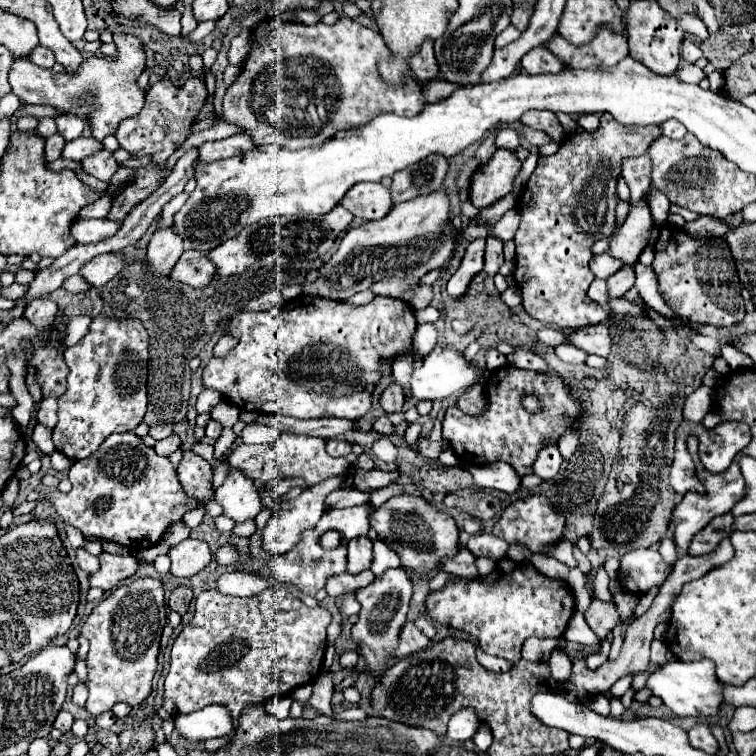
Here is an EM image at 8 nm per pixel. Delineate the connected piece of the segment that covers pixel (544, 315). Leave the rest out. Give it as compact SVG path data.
M603 114L597 130L575 132L571 138L565 138L557 154L539 158L537 168L531 174L531 180L527 182L519 202L521 226L515 234L517 264L513 276L523 298L523 308L529 316L571 330L609 320L609 312L587 296L587 288L593 282L593 274L589 270L589 260L593 258L591 246L597 240L611 236L615 230L615 206L619 202L615 186L621 176L621 162L625 158L637 158L645 154L651 142L657 138L659 126L657 130L649 130L643 126L625 126L619 124L613 116Z

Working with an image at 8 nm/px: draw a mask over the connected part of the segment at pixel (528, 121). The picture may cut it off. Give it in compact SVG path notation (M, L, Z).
M531 110L531 112L525 112L521 116L521 124L529 126L529 128L535 128L535 130L547 132L557 144L561 144L561 140L563 140L561 124L555 118L555 112L551 112L551 110Z

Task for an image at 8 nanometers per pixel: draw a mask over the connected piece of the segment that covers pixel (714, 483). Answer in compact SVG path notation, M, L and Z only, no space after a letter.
M689 436L687 438L687 450L697 466L697 476L699 480L703 482L705 486L705 494L685 494L683 500L675 506L673 510L673 516L671 516L671 528L673 528L673 542L677 546L677 550L681 552L687 552L693 536L703 530L715 516L721 516L721 514L727 514L731 512L731 508L743 498L745 494L745 482L743 482L743 476L741 476L741 470L739 470L739 456L735 456L735 460L731 462L731 466L721 472L721 474L711 474L703 468L701 460L699 460L699 454L697 454L697 436Z

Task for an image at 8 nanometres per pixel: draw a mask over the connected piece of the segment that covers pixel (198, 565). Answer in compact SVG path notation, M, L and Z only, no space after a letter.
M187 538L169 552L171 574L177 578L191 578L211 562L211 548L203 540Z

